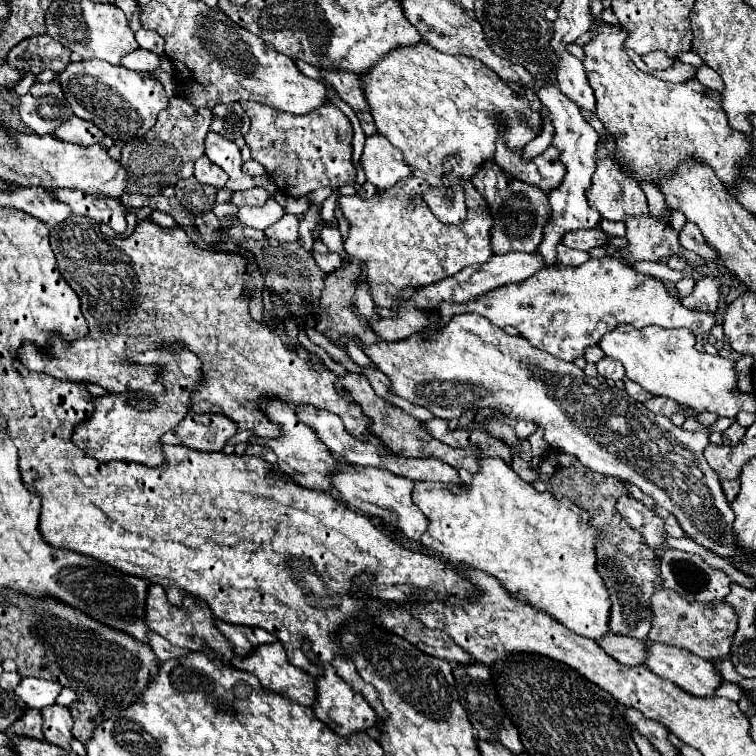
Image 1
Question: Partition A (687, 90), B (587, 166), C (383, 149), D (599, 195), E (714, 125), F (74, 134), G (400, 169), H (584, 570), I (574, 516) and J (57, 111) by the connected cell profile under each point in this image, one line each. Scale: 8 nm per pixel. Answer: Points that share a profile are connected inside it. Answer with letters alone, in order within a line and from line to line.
A E
B
C G
D
F
H I
J

